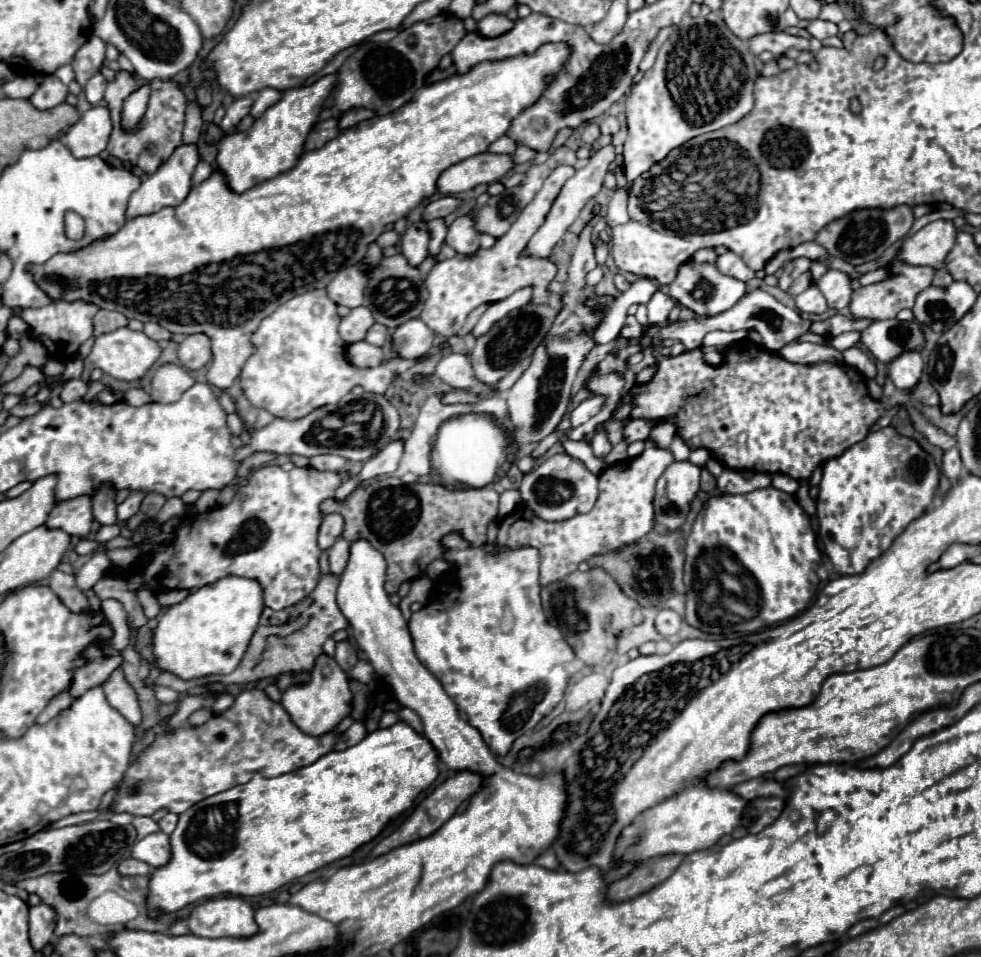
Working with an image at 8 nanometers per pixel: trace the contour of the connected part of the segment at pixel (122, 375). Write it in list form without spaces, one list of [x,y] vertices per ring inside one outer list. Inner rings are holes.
[[[121,327],[111,333],[99,335],[95,339],[95,345],[93,345],[89,357],[85,359],[85,373],[91,373],[93,369],[101,369],[103,373],[107,373],[115,379],[135,381],[147,373],[147,369],[159,359],[159,355],[161,355],[161,347],[157,345],[157,341],[149,339],[141,331],[131,331],[127,327]]]

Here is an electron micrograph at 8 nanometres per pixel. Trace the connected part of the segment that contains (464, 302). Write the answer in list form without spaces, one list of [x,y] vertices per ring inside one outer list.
[[[557,167],[543,183],[541,191],[535,195],[535,199],[521,211],[519,219],[511,225],[511,229],[497,239],[495,247],[491,249],[479,249],[477,255],[455,255],[453,259],[439,261],[429,277],[425,279],[429,297],[425,301],[425,307],[419,315],[419,319],[429,325],[437,335],[449,339],[451,335],[459,333],[463,321],[467,315],[479,307],[481,303],[493,303],[507,299],[511,293],[515,293],[521,287],[531,285],[533,287],[533,303],[547,303],[549,293],[547,285],[553,281],[557,267],[549,259],[531,259],[531,257],[519,257],[525,249],[525,243],[531,239],[533,231],[541,227],[545,221],[545,215],[549,213],[549,207],[553,205],[555,197],[559,195],[563,183],[575,175],[573,167]]]

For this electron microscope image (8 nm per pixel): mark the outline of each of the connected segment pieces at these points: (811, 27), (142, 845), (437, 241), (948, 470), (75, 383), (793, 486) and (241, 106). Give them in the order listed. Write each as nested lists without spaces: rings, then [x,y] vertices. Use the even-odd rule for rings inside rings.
[[[823,19],[811,21],[811,23],[807,25],[807,31],[811,33],[811,37],[815,37],[815,39],[819,39],[819,41],[823,41],[823,39],[833,37],[833,35],[839,33],[835,23],[829,23],[829,21],[823,21]]]
[[[157,831],[139,839],[131,849],[131,857],[145,861],[151,867],[163,867],[169,861],[169,835]]]
[[[433,219],[427,223],[427,229],[429,229],[429,235],[431,235],[431,241],[429,241],[429,257],[437,257],[441,245],[445,243],[445,235],[447,235],[447,225],[443,219]]]
[[[957,447],[945,451],[945,457],[943,457],[943,473],[945,473],[951,481],[957,481],[961,469],[963,469],[963,465],[961,465],[961,457],[959,457]]]
[[[71,379],[61,387],[61,399],[63,403],[71,403],[81,399],[87,393],[87,385],[81,379]]]
[[[775,473],[771,476],[771,485],[785,493],[793,495],[797,492],[800,483],[788,475]]]
[[[239,97],[239,99],[235,99],[235,101],[231,103],[231,107],[227,109],[223,121],[221,121],[221,129],[223,129],[225,133],[231,133],[231,131],[235,129],[235,125],[249,113],[251,105],[253,105],[253,99],[251,99],[251,97]]]

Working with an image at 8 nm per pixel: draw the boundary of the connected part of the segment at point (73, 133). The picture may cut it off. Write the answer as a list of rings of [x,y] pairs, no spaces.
[[[93,107],[85,111],[79,121],[61,137],[73,157],[93,157],[99,155],[109,141],[111,119],[107,107]]]

